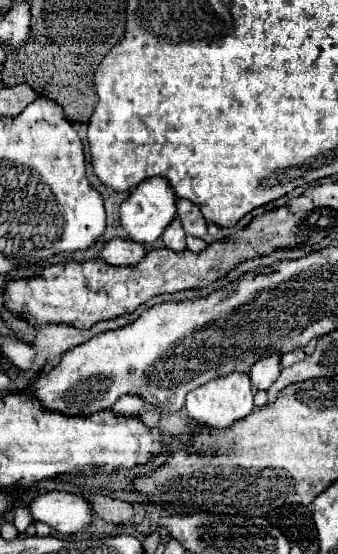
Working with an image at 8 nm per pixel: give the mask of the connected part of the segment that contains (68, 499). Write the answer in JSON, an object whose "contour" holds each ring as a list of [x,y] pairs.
{"contour":[[[47,491],[29,503],[35,521],[51,525],[59,533],[77,533],[91,525],[93,507],[75,493]]]}

